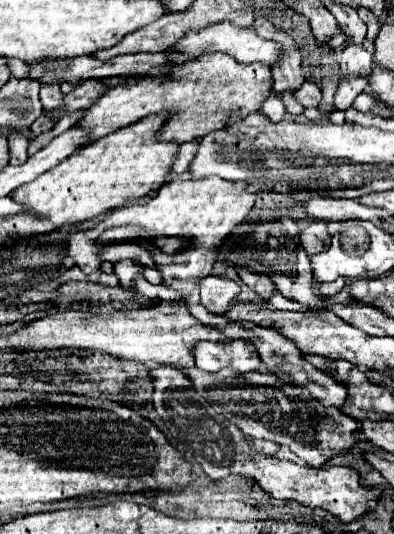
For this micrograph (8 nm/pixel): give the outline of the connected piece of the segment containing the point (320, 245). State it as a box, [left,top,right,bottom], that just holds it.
[301,232,329,256]

